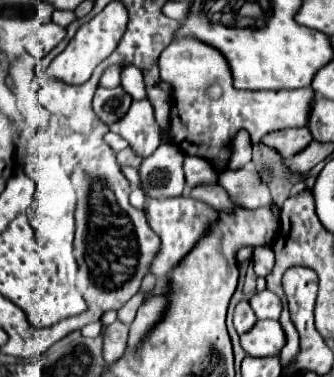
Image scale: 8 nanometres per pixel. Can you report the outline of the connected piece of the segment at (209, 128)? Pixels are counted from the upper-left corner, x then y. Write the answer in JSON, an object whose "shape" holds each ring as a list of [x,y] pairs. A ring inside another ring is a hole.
{"shape":[[[177,40],[159,56],[161,80],[171,86],[169,140],[185,154],[207,160],[215,170],[225,170],[231,158],[231,142],[239,130],[247,130],[251,144],[265,134],[283,128],[299,128],[309,120],[309,102],[315,98],[311,88],[249,92],[233,88],[233,78],[223,56],[199,40]],[[221,86],[221,96],[209,98],[209,88]]]}

